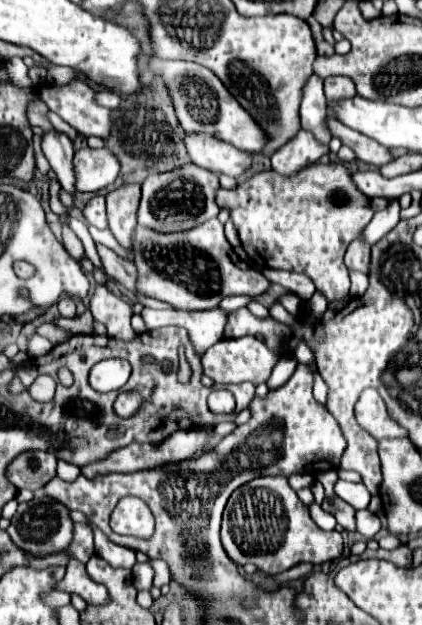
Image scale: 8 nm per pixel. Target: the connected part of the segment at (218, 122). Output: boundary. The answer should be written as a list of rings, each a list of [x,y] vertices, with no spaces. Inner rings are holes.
[[[151,58],[151,70],[159,74],[169,90],[179,126],[185,132],[209,132],[221,140],[231,142],[235,148],[255,154],[265,148],[265,130],[253,122],[251,114],[233,98],[233,94],[223,86],[223,82],[207,68],[195,62],[161,62]]]

